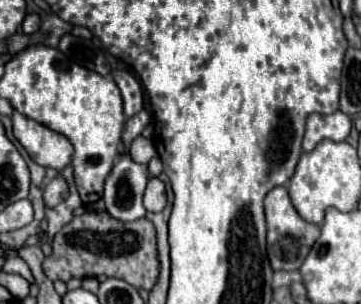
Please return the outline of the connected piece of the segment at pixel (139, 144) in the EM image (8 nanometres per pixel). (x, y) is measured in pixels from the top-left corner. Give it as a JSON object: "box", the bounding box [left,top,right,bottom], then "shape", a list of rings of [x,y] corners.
{"box":[130,137,156,163],"shape":[[[136,137],[134,141],[132,141],[132,145],[130,145],[130,157],[136,161],[136,163],[148,163],[152,157],[156,155],[156,149],[154,149],[154,145],[152,145],[152,141],[150,139],[146,139],[146,137]]]}

